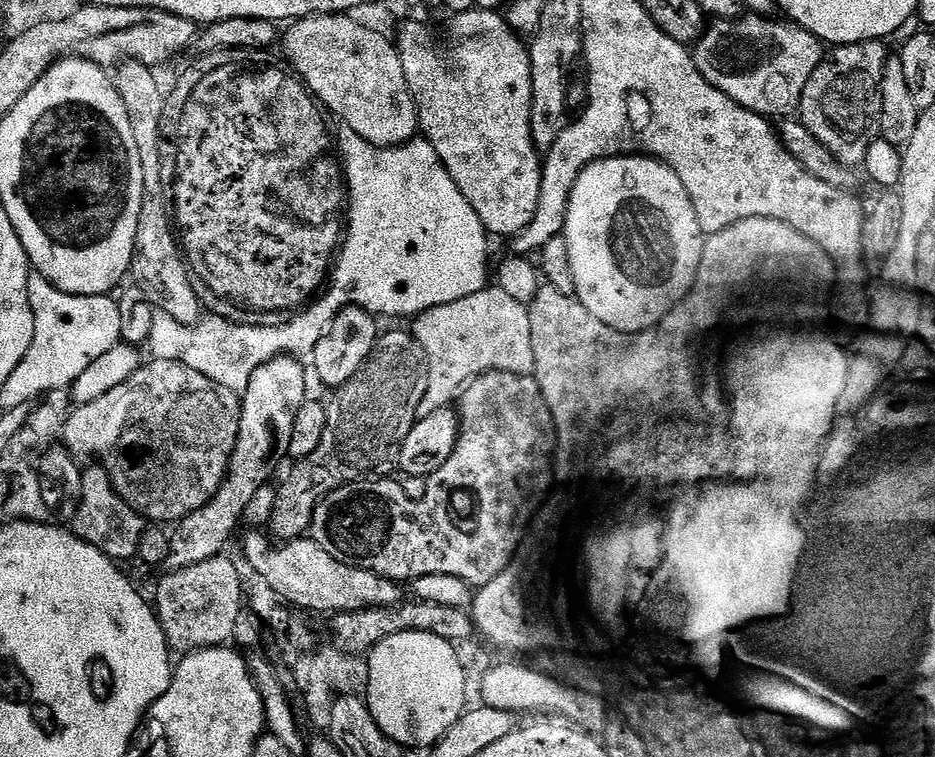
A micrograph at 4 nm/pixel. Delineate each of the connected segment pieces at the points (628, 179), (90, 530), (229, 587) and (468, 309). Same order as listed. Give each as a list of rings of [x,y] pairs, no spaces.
[[[644,154],[606,156],[584,165],[568,195],[562,239],[568,251],[571,291],[598,322],[619,332],[649,328],[672,307],[690,284],[689,269],[687,272],[680,267],[695,265],[702,247],[700,223],[686,194],[686,186],[682,186],[682,178],[667,164]]]
[[[99,466],[83,470],[78,480],[80,490],[80,505],[72,516],[71,531],[76,533],[80,540],[85,540],[90,546],[102,550],[111,560],[123,562],[133,559],[139,548],[139,538],[146,529],[146,521],[139,516],[112,487],[112,480],[107,472]]]
[[[221,554],[177,572],[168,572],[161,578],[156,588],[154,611],[173,653],[187,654],[202,648],[215,648],[233,635],[236,617],[242,610],[242,593],[236,565],[226,557]]]
[[[495,286],[486,287],[466,298],[458,298],[446,306],[434,306],[420,313],[411,324],[411,335],[426,365],[422,396],[424,392],[424,404],[428,407],[425,409],[428,410],[436,410],[452,391],[455,393],[481,372],[520,374],[530,360],[525,305],[510,298],[506,290]]]

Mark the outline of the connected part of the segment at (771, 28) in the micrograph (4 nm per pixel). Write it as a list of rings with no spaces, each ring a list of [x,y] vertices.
[[[744,14],[735,20],[713,19],[699,33],[690,52],[697,70],[706,82],[710,82],[712,88],[717,88],[720,95],[727,96],[731,103],[740,105],[744,111],[757,112],[759,116],[765,118],[773,118],[772,116],[786,111],[791,104],[793,107],[799,101],[810,74],[820,64],[826,52],[821,40],[816,36],[811,36],[806,29],[799,28],[797,24],[784,18],[772,19],[755,14]]]

